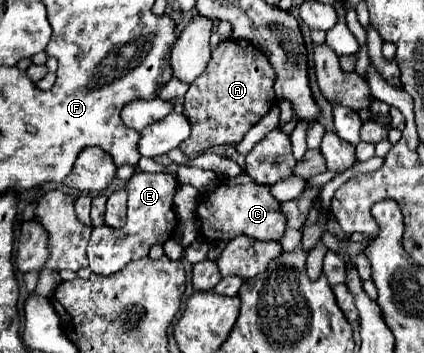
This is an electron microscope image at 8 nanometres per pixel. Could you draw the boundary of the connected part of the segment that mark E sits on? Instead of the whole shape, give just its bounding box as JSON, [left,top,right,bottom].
[88,171,178,275]

